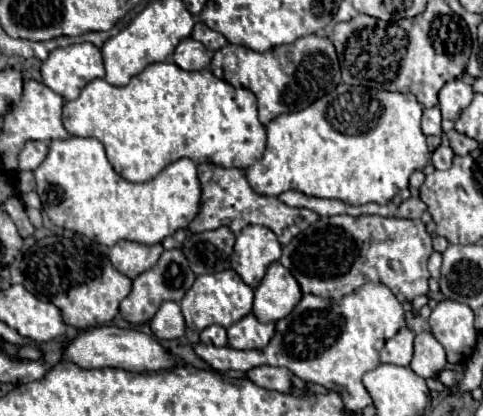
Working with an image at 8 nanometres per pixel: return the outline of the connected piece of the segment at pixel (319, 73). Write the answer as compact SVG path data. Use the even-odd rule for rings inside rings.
M303 36L293 44L275 46L267 52L227 44L213 54L209 68L215 76L227 80L231 86L249 88L257 96L261 124L271 122L279 114L303 110L341 84L337 54L331 40L325 36Z

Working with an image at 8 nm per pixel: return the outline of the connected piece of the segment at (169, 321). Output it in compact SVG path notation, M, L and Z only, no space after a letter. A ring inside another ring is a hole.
M163 302L159 312L155 314L155 318L151 320L151 330L161 340L185 336L185 320L183 320L179 304Z

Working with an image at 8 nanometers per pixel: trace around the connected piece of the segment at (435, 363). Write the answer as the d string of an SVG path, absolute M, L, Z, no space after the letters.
M427 330L415 334L415 354L411 360L411 370L421 378L431 378L447 364L443 346Z

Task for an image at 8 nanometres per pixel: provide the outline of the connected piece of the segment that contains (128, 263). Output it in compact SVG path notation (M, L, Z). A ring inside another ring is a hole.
M117 242L113 248L109 248L111 264L125 274L127 278L139 276L143 270L149 270L159 260L159 254L163 252L161 244L139 244L139 242Z

